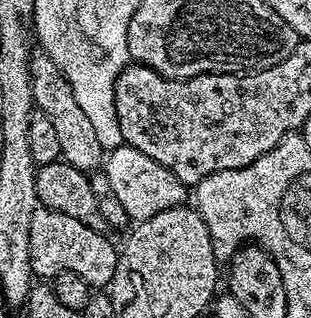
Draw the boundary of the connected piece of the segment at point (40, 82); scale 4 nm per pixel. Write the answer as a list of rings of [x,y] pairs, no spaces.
[[[43,50],[35,51],[31,58],[31,92],[33,105],[50,119],[57,131],[61,159],[82,173],[97,171],[103,165],[106,150],[101,146],[90,118],[78,105],[73,87],[62,75],[60,67]]]

